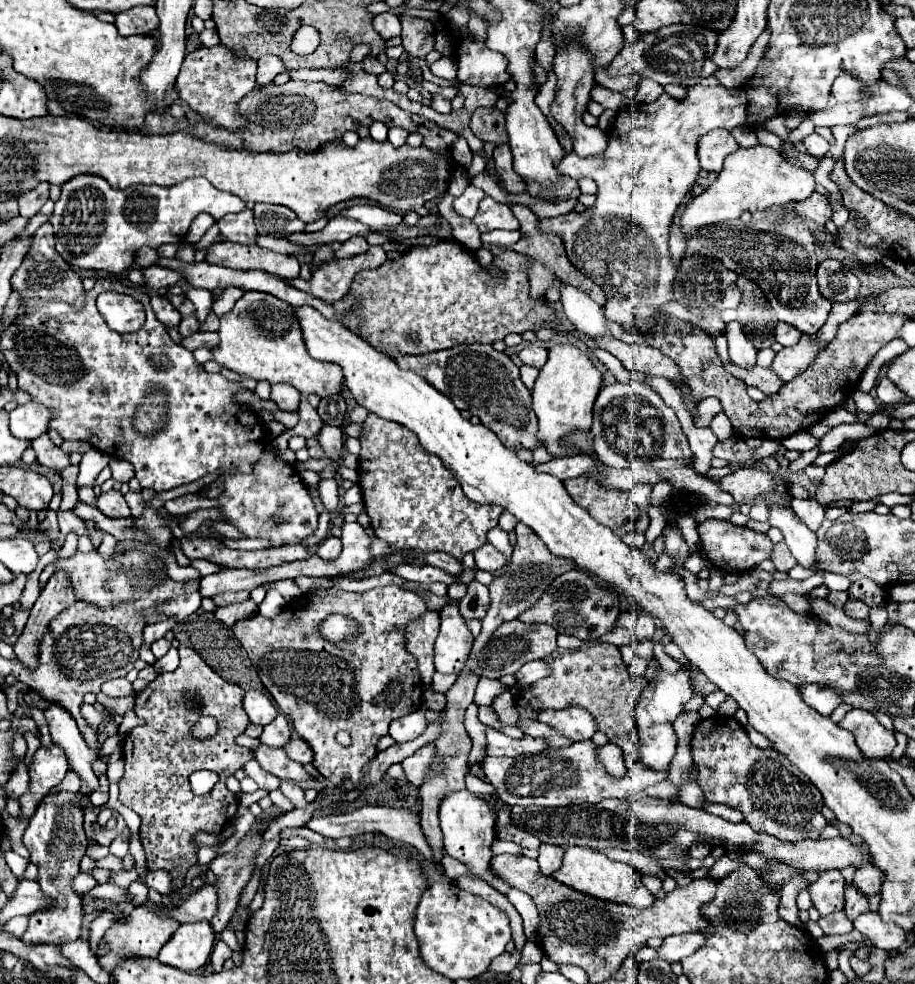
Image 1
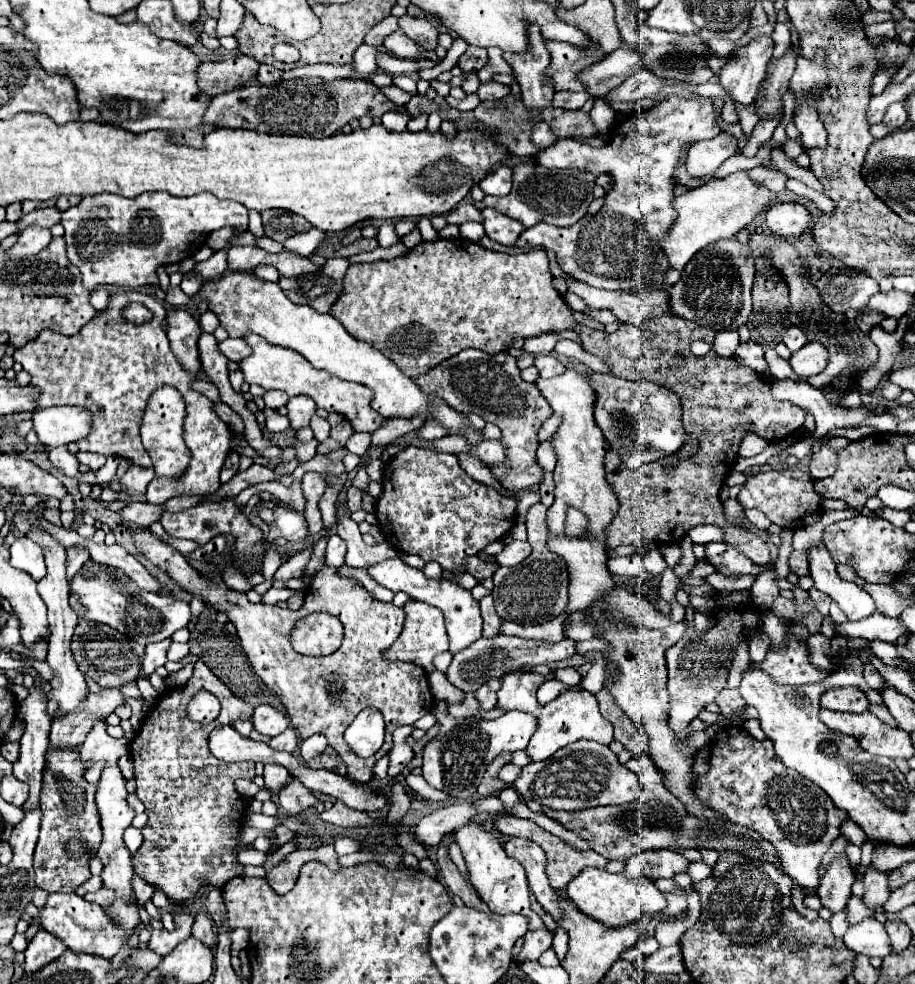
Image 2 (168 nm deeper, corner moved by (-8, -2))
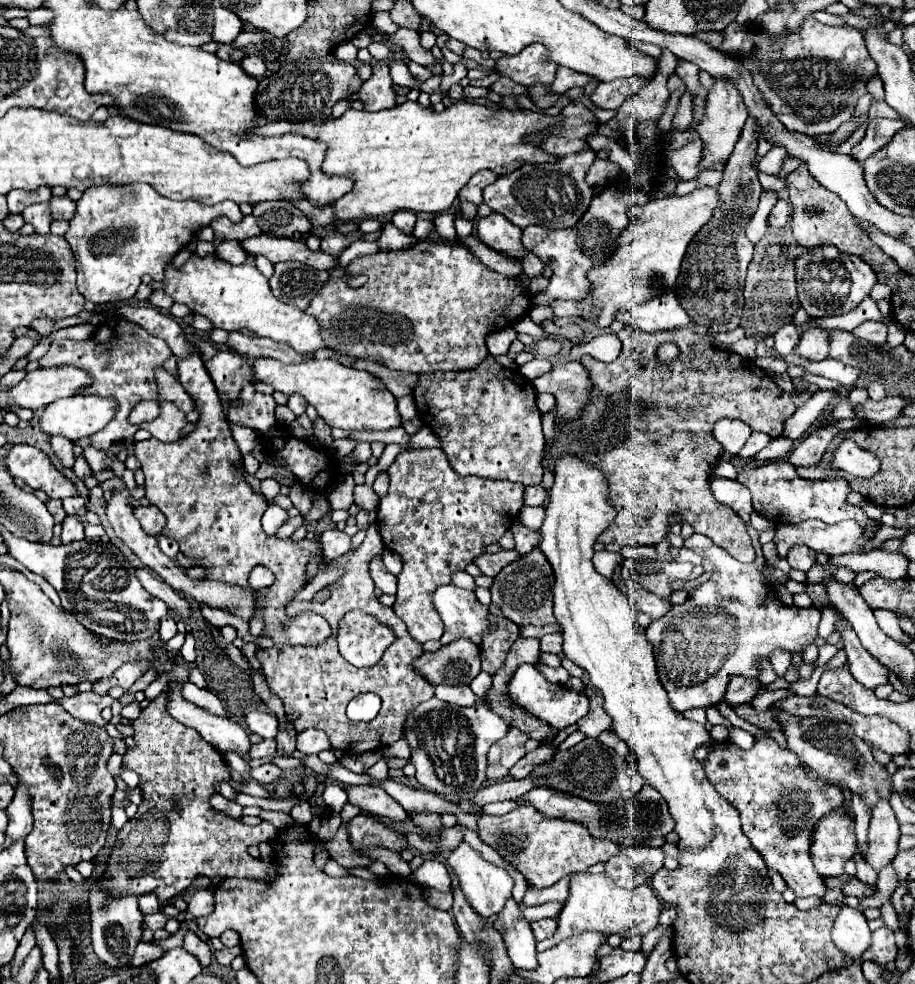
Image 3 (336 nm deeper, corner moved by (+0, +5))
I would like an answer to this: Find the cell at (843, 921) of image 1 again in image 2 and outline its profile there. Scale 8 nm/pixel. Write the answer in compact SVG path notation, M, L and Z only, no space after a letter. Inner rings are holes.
M857 897L849 899L849 925L859 923L865 917L871 917L873 911L869 907L857 907Z

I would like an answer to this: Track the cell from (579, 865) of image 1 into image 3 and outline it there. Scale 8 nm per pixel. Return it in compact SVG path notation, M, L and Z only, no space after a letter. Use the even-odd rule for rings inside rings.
M577 872L571 878L569 884L569 900L565 902L561 914L559 914L559 926L557 932L543 940L537 942L537 952L547 950L555 944L559 944L561 940L577 934L577 932L603 932L603 934L623 934L629 936L631 926L637 926L637 936L647 934L649 930L653 930L659 924L659 914L661 914L661 900L657 898L657 894L653 892L653 888L649 884L641 884L633 890L621 888L617 886L607 874L589 874L589 872Z

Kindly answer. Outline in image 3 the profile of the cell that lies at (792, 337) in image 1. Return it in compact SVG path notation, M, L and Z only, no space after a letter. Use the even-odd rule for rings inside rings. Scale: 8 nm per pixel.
M785 324L783 328L779 328L775 334L775 350L781 354L781 356L787 356L793 352L793 348L797 346L799 342L799 330L795 328L795 324Z

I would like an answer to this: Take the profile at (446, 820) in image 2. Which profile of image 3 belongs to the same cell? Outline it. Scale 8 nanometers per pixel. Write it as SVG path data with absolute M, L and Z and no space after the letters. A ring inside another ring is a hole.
M529 778L523 780L501 780L489 786L483 786L479 792L475 792L469 800L473 802L473 806L485 806L489 802L497 802L497 800L509 800L509 798L517 798L525 792L529 792L533 788L533 782Z

